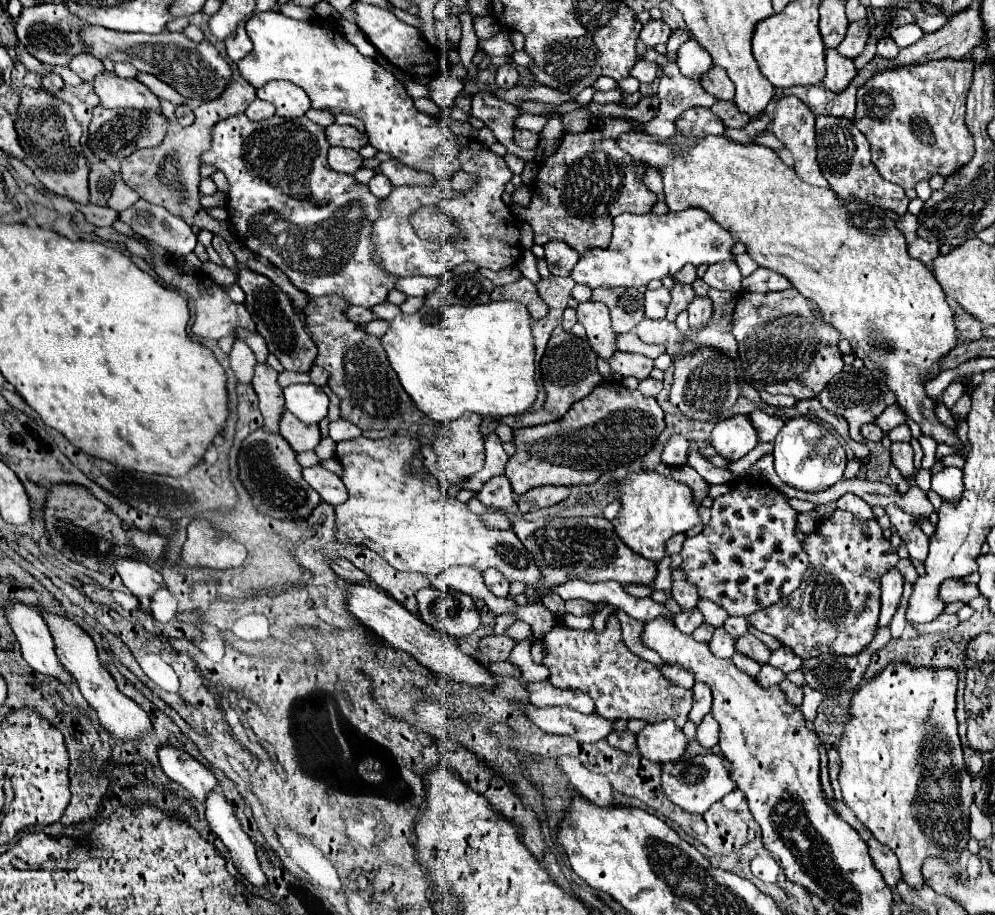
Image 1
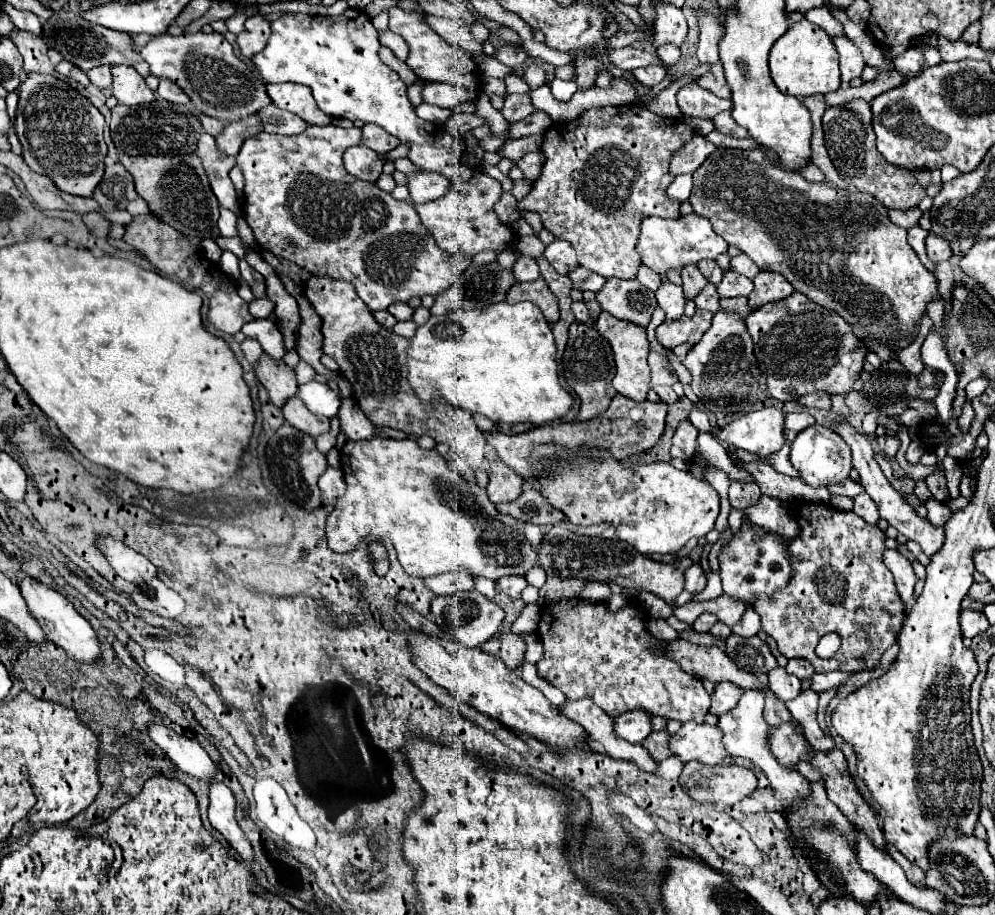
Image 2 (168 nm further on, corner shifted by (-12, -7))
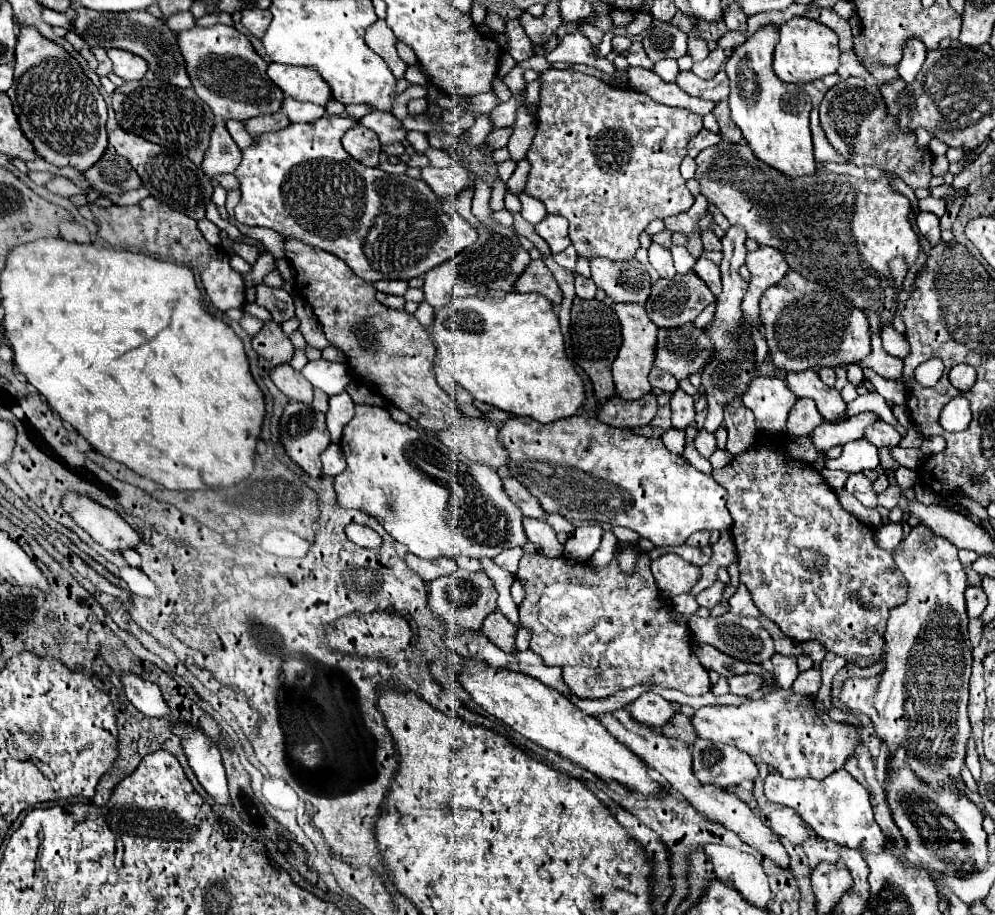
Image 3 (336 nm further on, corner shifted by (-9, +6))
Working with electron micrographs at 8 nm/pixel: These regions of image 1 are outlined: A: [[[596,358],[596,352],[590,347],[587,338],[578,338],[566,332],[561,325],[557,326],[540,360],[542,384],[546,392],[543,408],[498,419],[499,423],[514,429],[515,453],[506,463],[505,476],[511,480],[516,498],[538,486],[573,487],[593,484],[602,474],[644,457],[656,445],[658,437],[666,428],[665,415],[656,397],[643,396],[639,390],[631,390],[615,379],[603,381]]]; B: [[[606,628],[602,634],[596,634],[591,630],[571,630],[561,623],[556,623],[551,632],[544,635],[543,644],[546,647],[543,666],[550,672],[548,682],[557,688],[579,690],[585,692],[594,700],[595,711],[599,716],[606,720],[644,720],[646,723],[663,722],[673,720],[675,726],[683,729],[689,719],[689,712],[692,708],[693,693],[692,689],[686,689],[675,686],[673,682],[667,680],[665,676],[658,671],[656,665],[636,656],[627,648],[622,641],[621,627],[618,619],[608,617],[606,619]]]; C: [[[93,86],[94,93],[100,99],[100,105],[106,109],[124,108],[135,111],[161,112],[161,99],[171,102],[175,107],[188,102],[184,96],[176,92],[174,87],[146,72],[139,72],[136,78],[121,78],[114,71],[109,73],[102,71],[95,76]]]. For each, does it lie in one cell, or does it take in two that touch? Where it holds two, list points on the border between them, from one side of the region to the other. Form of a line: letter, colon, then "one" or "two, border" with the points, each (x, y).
A: two, border (603, 381), (599, 382), (581, 399), (578, 399), (558, 419), (514, 431)
B: one
C: two, border (136, 78), (148, 88), (160, 99)

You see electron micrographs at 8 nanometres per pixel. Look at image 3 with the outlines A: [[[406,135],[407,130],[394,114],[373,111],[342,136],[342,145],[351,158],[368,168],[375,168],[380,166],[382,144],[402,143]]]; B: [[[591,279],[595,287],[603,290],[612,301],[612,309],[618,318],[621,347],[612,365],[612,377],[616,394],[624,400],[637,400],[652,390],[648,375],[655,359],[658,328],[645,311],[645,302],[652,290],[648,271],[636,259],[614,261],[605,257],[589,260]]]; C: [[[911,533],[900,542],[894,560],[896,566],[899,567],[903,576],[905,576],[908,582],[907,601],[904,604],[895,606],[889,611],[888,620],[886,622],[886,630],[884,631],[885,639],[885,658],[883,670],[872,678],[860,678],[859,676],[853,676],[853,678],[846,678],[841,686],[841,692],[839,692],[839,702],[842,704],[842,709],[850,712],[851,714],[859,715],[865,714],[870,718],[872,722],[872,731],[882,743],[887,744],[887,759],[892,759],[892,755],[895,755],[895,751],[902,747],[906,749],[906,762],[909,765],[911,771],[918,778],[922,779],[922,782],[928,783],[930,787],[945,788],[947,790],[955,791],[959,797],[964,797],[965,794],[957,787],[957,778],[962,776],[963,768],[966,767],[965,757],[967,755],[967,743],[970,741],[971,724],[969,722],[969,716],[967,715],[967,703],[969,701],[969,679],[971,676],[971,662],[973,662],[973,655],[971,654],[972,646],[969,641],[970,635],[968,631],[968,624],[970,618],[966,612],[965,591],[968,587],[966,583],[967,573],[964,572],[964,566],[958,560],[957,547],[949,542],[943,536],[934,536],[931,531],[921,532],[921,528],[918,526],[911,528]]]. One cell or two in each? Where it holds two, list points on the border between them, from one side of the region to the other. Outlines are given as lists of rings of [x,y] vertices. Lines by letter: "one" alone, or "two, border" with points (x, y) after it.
A: two, border (358, 123), (360, 122), (368, 127), (376, 135), (381, 145)
B: two, border (612, 303), (635, 302), (643, 305)
C: one

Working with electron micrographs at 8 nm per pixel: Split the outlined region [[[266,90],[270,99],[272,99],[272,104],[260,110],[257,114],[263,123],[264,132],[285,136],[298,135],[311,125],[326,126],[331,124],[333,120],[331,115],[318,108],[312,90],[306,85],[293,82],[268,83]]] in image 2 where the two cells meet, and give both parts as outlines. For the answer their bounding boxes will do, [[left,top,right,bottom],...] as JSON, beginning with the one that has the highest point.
[[266,82,333,126],[257,104,311,135]]

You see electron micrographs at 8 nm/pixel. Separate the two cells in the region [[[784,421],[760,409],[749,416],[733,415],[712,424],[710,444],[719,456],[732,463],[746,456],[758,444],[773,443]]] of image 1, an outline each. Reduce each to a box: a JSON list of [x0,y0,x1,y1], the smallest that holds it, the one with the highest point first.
[[747,409,785,444],[710,414,758,463]]

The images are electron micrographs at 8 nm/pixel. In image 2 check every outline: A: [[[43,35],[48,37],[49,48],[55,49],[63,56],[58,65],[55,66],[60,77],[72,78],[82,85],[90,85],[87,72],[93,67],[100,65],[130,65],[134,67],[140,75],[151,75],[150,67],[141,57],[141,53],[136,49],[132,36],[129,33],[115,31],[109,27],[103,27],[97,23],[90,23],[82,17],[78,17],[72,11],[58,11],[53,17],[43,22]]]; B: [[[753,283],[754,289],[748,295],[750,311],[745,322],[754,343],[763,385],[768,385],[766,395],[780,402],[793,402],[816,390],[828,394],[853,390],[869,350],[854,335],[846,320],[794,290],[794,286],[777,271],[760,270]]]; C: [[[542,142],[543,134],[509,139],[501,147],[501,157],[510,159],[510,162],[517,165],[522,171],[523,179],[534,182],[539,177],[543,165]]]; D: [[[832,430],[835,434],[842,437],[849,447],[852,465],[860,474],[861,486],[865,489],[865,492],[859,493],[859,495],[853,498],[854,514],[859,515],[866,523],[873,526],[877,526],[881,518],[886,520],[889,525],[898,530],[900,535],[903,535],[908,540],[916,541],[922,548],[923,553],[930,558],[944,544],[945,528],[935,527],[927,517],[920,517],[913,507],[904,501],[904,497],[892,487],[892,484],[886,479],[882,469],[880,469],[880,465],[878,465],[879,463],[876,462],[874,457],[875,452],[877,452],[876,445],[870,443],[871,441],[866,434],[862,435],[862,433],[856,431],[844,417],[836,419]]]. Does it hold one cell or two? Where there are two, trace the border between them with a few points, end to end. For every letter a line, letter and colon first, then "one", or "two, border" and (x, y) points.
A: two, border (63, 60), (68, 60), (86, 72)
B: two, border (794, 292), (781, 299), (766, 302), (750, 310)
C: two, border (540, 150), (527, 152), (517, 164)
D: two, border (865, 492), (877, 507), (880, 518)

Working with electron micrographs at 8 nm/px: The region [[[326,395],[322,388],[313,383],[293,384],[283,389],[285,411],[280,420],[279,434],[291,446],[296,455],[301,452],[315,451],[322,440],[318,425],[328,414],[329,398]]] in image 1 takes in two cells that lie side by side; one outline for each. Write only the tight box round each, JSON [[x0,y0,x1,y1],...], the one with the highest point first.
[[283,383,329,425],[279,411,322,455]]

